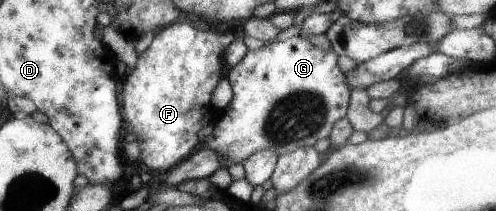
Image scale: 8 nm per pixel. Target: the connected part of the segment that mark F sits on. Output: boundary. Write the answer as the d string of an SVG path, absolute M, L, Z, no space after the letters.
M184 18L180 23L168 24L154 32L149 47L137 55L137 63L131 73L125 77L121 89L121 113L125 125L125 133L135 135L139 149L139 158L148 170L167 171L172 165L187 159L187 155L195 149L199 139L195 137L202 126L203 115L207 115L209 97L225 77L224 51L237 37L235 30L218 33L212 26L201 30L190 25L190 19Z

